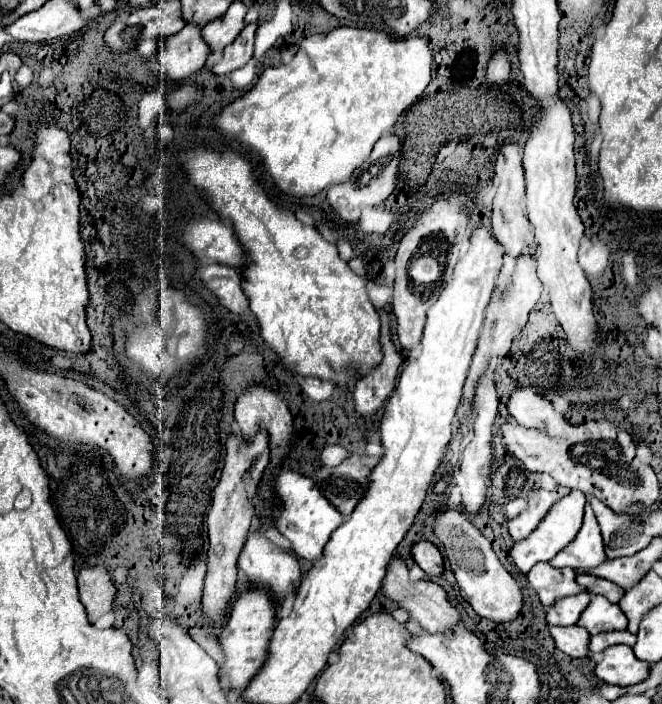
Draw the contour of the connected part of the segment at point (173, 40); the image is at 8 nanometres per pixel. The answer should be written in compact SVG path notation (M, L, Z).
M187 23L177 35L163 41L159 61L169 79L185 79L205 65L211 49L197 23Z

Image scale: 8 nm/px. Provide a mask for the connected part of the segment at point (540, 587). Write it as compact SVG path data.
M537 563L527 573L527 581L537 593L543 607L551 607L551 603L555 603L555 599L559 597L577 595L583 591L583 587L575 583L573 569L555 569L549 563Z

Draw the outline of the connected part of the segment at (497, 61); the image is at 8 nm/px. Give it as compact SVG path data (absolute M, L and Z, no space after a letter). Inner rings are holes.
M499 49L499 51L495 51L495 53L491 55L485 77L487 77L487 83L489 83L489 85L495 85L495 87L513 83L511 61L509 61L509 55L507 55L503 49Z

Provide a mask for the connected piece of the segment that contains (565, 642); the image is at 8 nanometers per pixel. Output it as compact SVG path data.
M571 625L571 627L549 627L551 639L555 641L555 647L559 651L563 651L569 657L587 657L587 631L583 631L583 627L579 625Z

